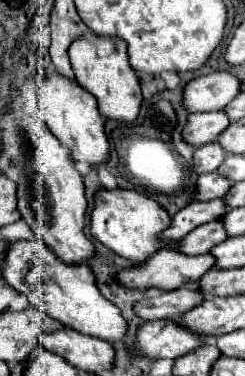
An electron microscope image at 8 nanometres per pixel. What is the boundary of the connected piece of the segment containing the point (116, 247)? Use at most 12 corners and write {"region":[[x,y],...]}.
{"region":[[135,190],[95,194],[91,234],[143,264],[179,250],[171,216]]}

